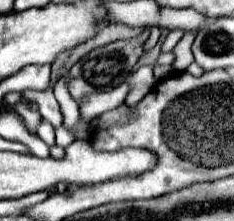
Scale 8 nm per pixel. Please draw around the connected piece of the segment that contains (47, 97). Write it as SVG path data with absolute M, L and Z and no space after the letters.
M24 91L24 97L28 101L36 101L38 107L40 107L40 115L52 123L52 127L60 127L62 125L62 113L60 113L60 105L54 97L52 91L42 91L42 93L36 93L36 91Z

